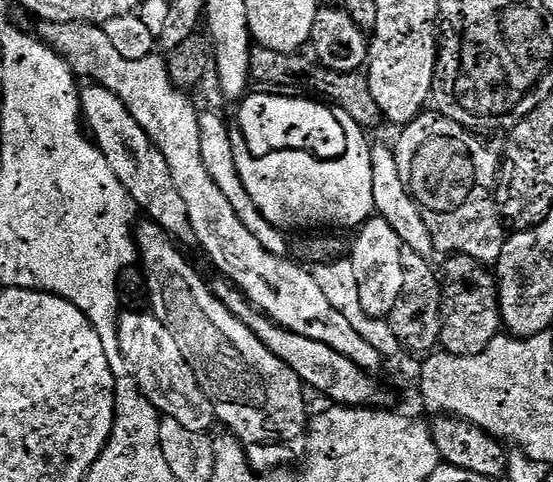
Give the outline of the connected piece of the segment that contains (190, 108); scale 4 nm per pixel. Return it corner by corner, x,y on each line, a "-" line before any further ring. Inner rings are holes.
48,22
43,27
44,43
52,46
77,77
88,76
84,78
110,90
124,103
126,110
134,114
134,122
138,122
138,126
146,130
154,146
158,146
158,150
166,158
170,166
170,178
174,178
174,186
178,186
182,202
186,202
186,198
190,200
190,184
196,186
196,192
198,186
202,186
204,194
210,196
215,182
203,164
202,147
199,142
201,113
188,101
189,93
178,88
171,80
165,57
153,54
137,60
122,58
122,54
114,50
114,42
106,38
103,27
91,22

